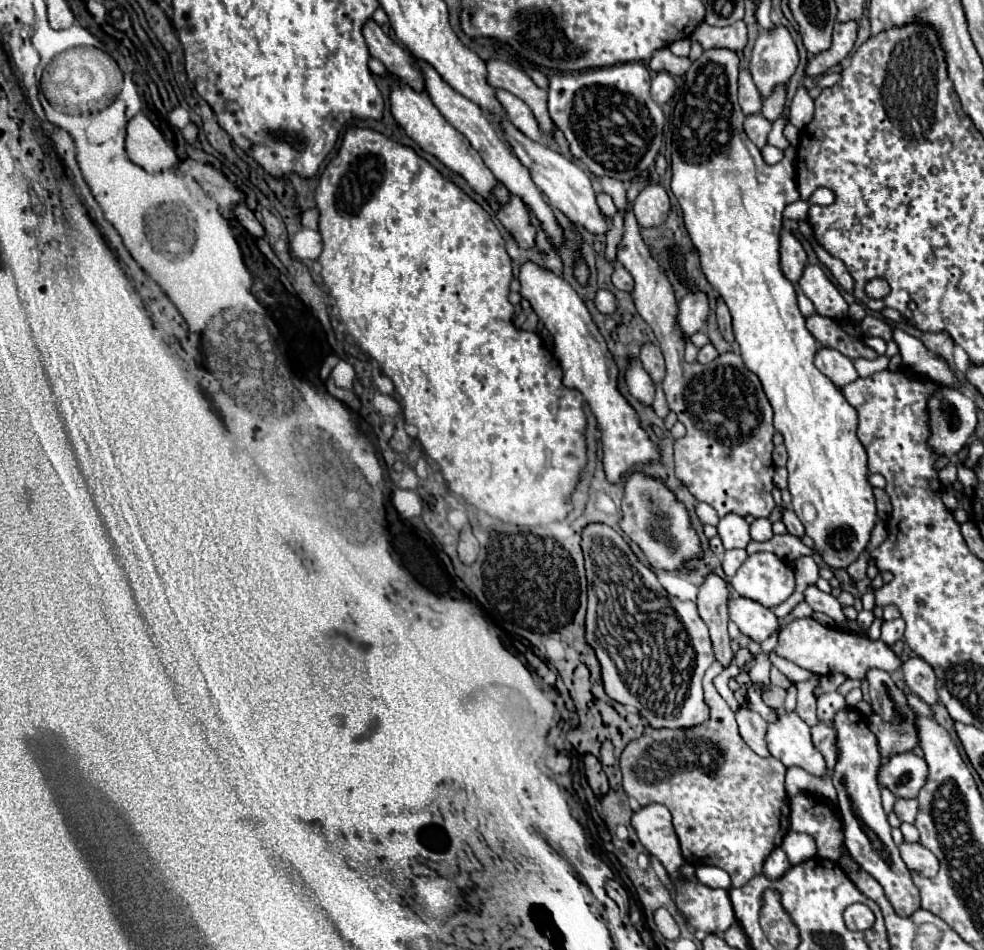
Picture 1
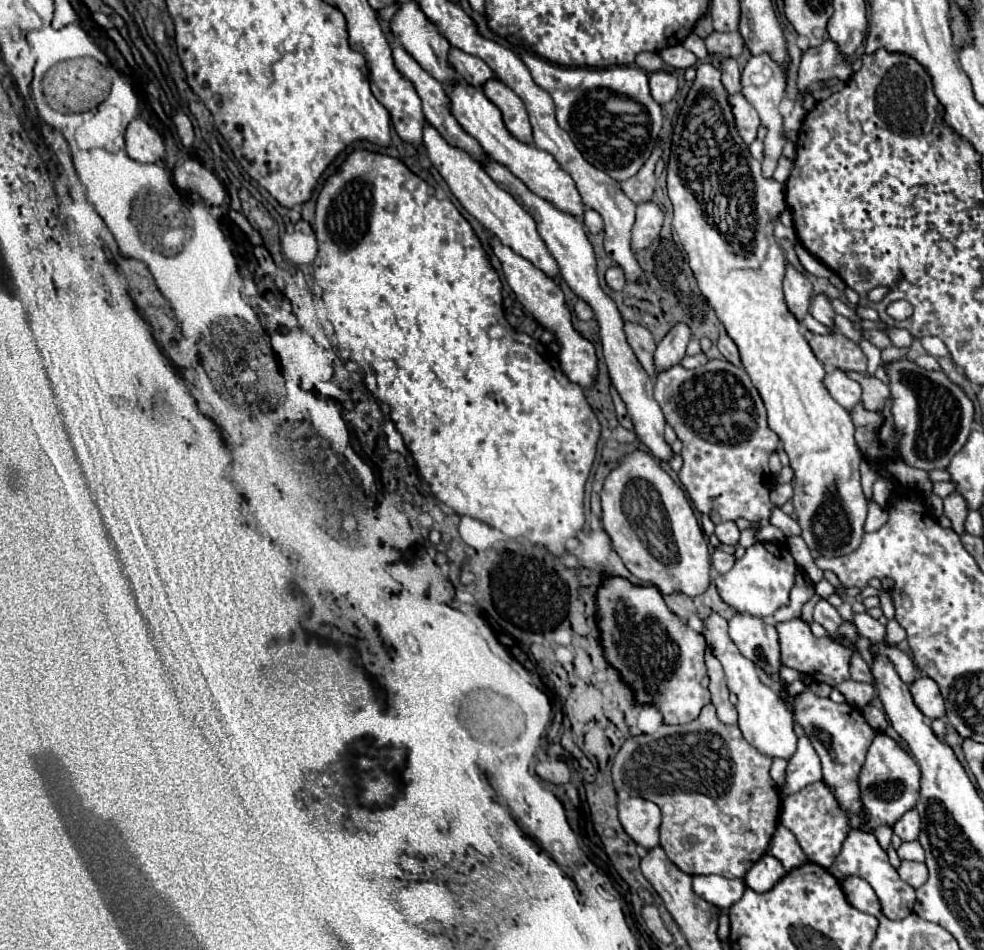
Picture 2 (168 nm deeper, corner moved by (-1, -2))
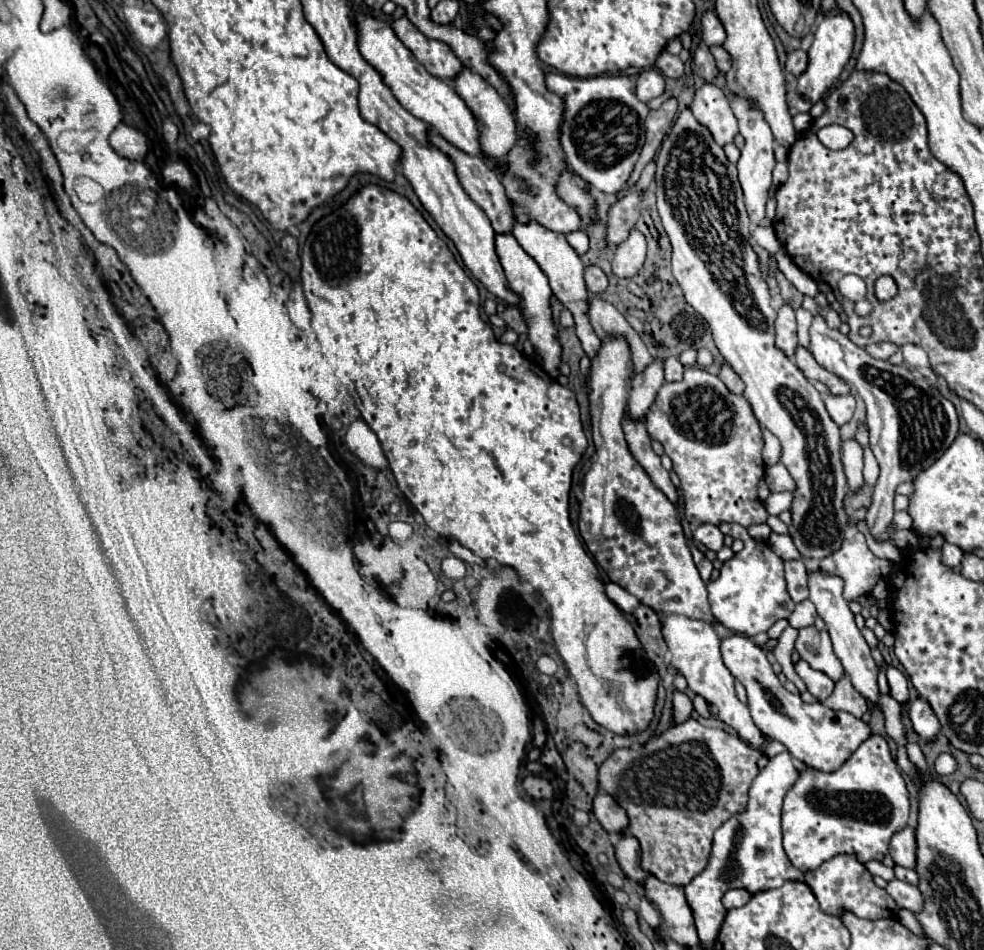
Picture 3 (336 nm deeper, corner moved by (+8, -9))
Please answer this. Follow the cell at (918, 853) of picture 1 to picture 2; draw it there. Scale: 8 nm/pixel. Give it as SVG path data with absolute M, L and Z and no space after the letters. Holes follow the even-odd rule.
M902 862L898 874L912 888L920 888L928 880L928 868L922 862Z

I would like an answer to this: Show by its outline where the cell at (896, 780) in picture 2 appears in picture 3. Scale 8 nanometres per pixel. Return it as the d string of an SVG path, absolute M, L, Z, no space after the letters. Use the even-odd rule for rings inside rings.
M871 735L859 745L859 749L833 773L805 769L799 781L789 789L783 803L783 849L789 861L801 871L813 871L827 859L841 853L855 853L861 863L869 859L883 859L893 833L901 831L909 819L909 791L901 769L891 757L889 745L883 737Z

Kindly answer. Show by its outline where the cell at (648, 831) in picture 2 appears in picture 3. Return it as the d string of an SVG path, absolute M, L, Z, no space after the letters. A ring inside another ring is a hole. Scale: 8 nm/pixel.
M603 791L597 793L593 801L593 813L607 833L625 833L627 813L623 813L623 807L611 795Z

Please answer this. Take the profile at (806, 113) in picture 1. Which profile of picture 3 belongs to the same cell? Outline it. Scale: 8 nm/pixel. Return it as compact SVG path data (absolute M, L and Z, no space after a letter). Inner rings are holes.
M803 49L789 53L787 63L785 63L785 69L787 69L789 73L793 73L795 77L799 77L799 75L807 69L807 53L805 53Z

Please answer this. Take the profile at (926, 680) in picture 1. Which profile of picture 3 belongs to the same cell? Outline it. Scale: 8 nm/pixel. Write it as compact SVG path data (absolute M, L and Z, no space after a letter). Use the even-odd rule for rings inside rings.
M917 697L915 701L909 703L909 717L913 723L913 729L919 733L919 737L933 741L941 729L931 705L927 705L925 699Z

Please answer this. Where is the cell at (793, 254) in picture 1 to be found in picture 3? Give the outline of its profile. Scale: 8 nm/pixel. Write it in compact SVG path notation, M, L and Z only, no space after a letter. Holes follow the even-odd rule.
M783 303L777 311L777 319L775 319L775 343L777 347L791 357L797 349L797 331L795 331L795 309L791 303Z

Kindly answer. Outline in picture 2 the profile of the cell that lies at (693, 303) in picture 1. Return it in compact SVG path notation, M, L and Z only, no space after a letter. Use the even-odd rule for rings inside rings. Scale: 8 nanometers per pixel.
M674 326L656 348L656 354L654 354L656 372L660 374L660 372L666 372L668 368L680 364L680 360L686 354L688 342L690 342L688 326Z

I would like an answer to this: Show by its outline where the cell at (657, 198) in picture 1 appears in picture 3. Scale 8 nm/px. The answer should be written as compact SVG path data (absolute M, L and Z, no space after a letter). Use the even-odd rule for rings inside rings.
M631 229L629 237L615 247L613 273L617 277L633 277L641 269L645 253L647 253L645 235L639 229Z

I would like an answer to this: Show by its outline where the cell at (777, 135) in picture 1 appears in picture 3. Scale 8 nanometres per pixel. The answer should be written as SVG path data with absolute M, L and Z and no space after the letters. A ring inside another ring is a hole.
M835 11L835 13L829 13L829 15L823 17L823 21L815 29L815 39L813 39L813 45L809 49L809 67L797 79L797 89L787 101L791 115L807 113L813 107L813 103L821 101L829 93L833 81L841 75L845 63L851 57L853 41L855 41L855 27L853 27L853 21L851 21L849 13Z

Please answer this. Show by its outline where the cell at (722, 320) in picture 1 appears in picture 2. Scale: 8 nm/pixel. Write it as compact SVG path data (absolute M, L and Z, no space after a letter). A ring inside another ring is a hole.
M724 330L720 332L720 338L718 338L718 350L722 352L722 356L724 356L730 364L734 364L734 366L742 366L742 364L740 364L738 348L736 348L736 344L728 338L728 334L726 334Z

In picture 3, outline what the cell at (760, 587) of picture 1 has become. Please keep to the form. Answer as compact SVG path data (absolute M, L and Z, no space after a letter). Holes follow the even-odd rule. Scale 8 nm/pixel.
M723 523L721 531L741 539L745 543L743 551L733 555L723 563L721 575L707 583L709 603L715 619L723 623L727 629L735 633L743 633L747 637L767 631L777 619L789 617L795 609L793 599L787 591L787 581L783 575L783 559L763 541L755 541L745 527L735 523Z

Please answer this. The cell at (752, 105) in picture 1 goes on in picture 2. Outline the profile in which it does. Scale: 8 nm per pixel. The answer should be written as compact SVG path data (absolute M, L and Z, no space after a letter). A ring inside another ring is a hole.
M724 58L720 60L720 72L722 72L722 84L730 94L740 92L740 70L734 58Z

